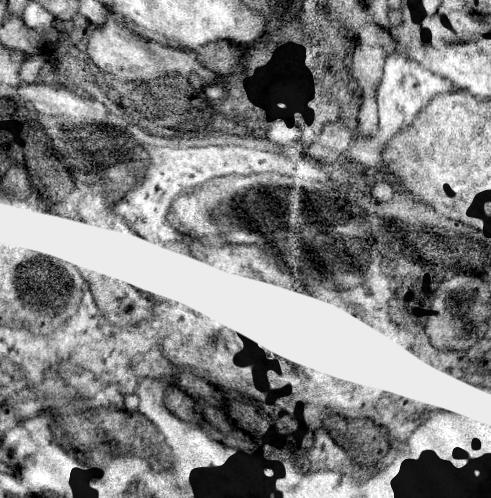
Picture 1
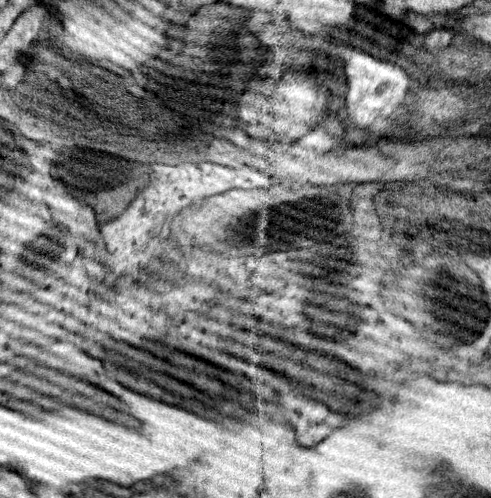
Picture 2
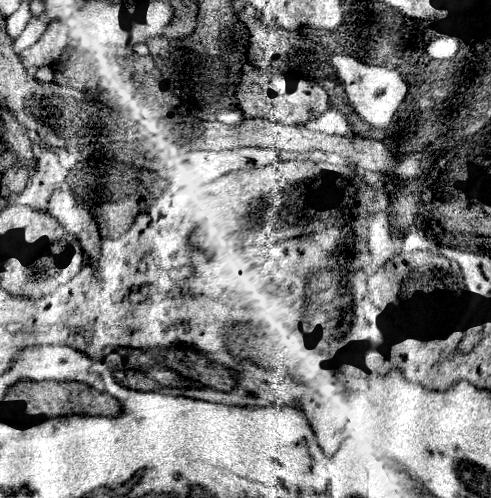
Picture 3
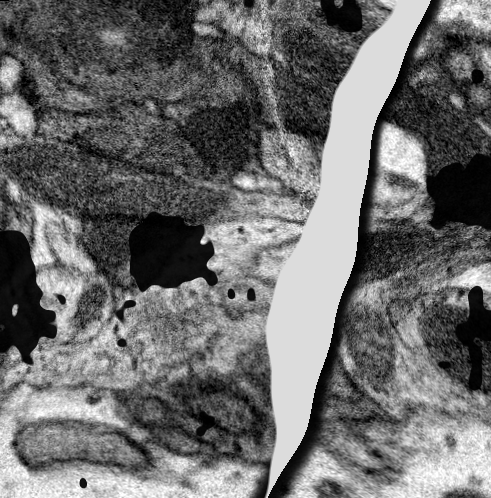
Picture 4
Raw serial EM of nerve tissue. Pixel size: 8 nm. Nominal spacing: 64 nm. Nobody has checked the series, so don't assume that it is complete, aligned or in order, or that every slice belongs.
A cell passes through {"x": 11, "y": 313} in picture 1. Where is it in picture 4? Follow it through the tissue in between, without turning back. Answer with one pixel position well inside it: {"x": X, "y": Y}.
{"x": 76, "y": 310}

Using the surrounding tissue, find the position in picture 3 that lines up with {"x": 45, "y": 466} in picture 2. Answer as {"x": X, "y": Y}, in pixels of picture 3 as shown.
{"x": 61, "y": 487}

